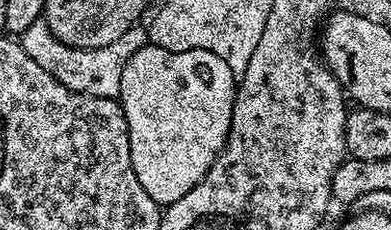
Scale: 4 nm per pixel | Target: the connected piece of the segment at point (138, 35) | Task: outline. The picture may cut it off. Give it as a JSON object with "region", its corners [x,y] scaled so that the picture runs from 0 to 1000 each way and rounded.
{"region":[[[105,83],[95,100],[84,100],[59,148],[51,148],[49,183],[64,230],[90,274],[102,278],[161,374],[176,374],[192,404],[238,413],[240,426],[302,426],[320,274],[381,187],[381,135],[368,104],[358,100],[263,204],[184,217],[146,178],[125,135],[118,91]]]}

